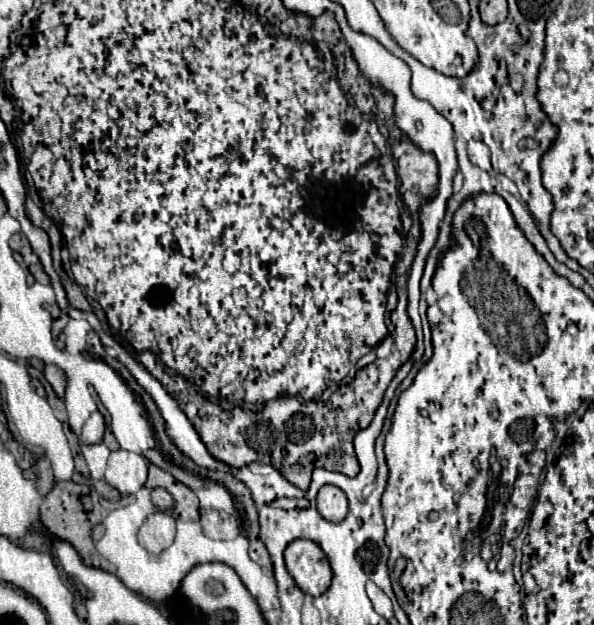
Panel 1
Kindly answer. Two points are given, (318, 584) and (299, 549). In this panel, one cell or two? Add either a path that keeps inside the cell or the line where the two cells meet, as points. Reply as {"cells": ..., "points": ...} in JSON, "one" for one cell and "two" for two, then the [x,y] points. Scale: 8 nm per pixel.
{"cells":"one","points":[[291,564]]}

